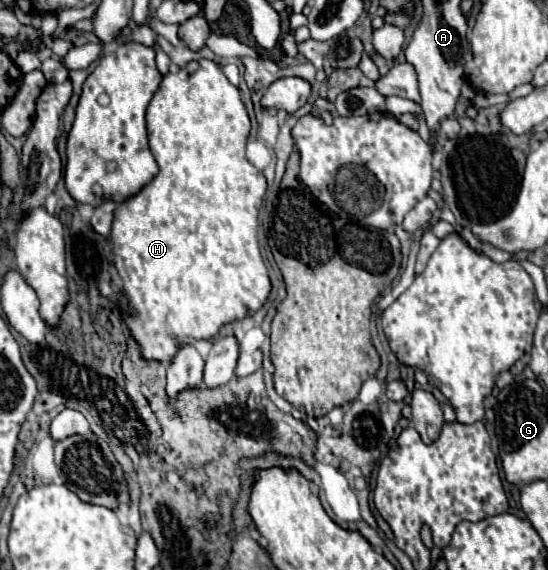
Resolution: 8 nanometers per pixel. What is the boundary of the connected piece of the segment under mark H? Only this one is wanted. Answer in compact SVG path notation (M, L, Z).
M210 59L190 61L174 75L164 75L148 105L146 125L150 151L160 171L136 195L118 203L110 239L114 245L114 265L132 309L138 311L136 317L124 317L124 321L146 359L170 361L178 343L210 339L222 325L246 317L266 301L270 279L256 239L266 179L244 155L250 117L240 91L224 77L220 65Z

